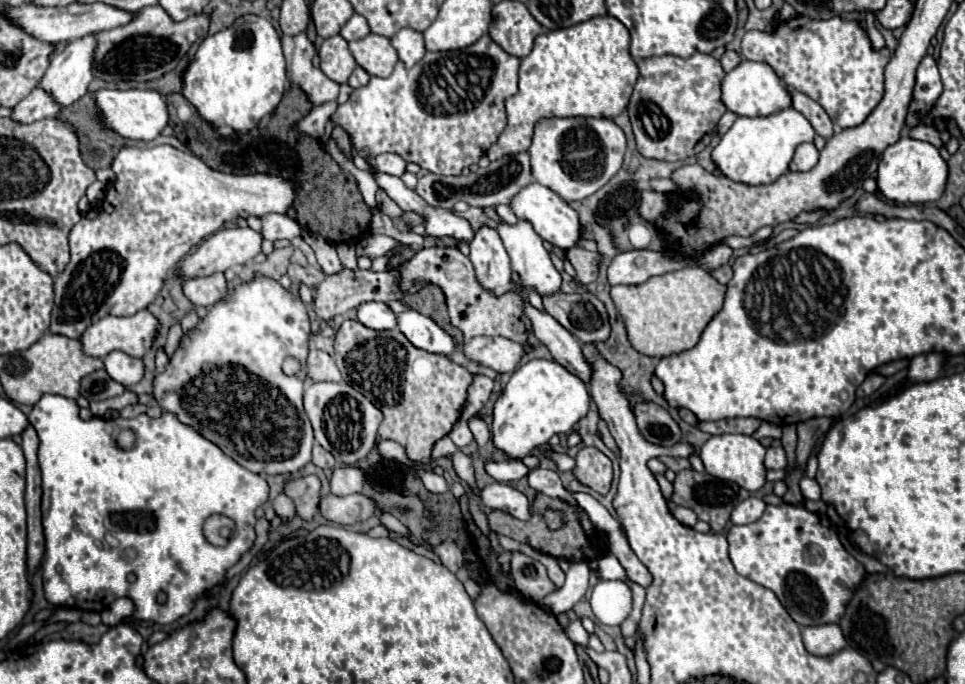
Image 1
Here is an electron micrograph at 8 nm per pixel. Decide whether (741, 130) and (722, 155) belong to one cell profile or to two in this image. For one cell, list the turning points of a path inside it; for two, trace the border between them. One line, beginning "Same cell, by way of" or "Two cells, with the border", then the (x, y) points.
Same cell, by way of (727, 140)

